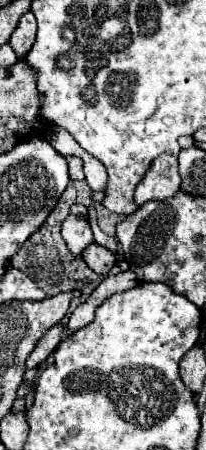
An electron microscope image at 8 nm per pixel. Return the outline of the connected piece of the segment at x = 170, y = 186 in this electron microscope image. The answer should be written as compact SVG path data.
M159 155L145 179L135 189L135 201L139 205L155 199L163 201L173 197L181 187L181 175L177 171L177 155Z

